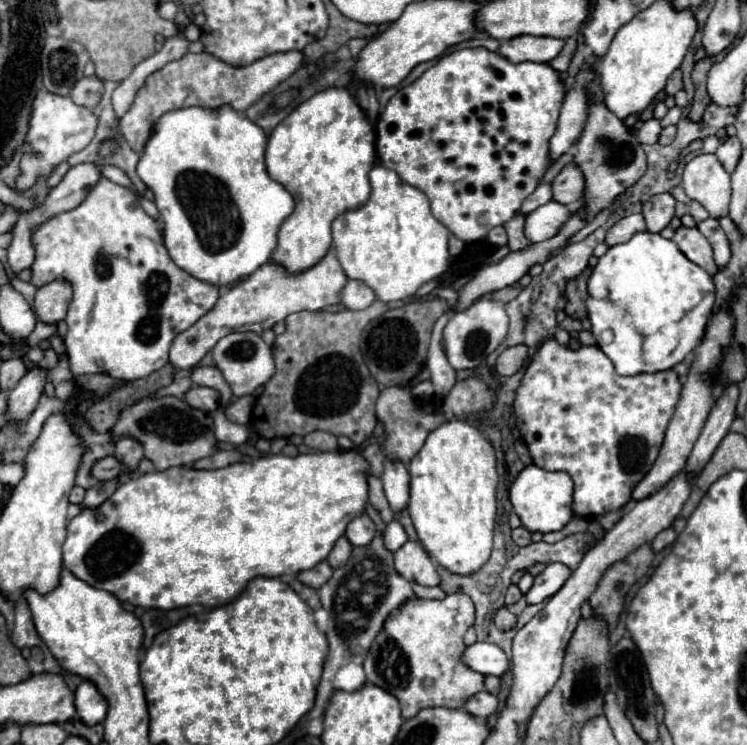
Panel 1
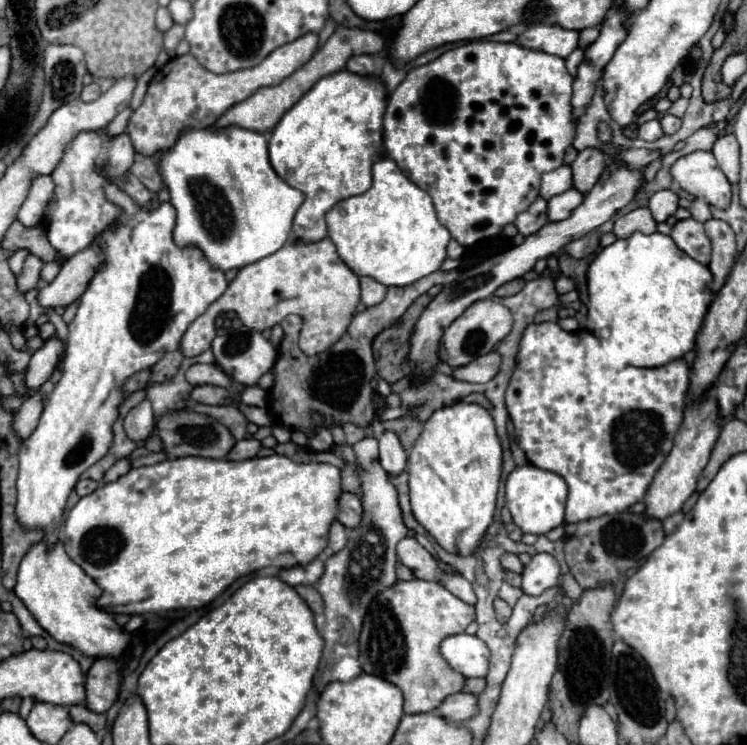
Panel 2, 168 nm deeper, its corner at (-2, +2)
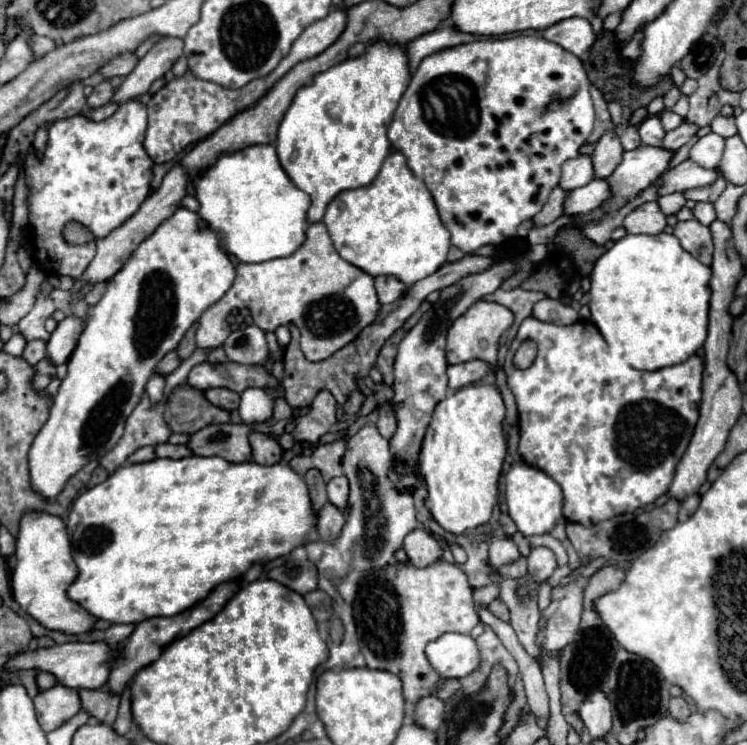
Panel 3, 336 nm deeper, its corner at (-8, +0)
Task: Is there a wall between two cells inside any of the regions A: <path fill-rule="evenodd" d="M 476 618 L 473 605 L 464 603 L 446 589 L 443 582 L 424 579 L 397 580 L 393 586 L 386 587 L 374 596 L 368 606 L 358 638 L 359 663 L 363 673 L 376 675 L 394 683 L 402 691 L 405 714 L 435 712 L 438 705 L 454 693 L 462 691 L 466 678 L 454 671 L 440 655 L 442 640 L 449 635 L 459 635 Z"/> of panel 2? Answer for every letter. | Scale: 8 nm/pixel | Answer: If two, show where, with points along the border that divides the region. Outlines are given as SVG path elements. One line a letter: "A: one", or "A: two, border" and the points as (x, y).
A: one

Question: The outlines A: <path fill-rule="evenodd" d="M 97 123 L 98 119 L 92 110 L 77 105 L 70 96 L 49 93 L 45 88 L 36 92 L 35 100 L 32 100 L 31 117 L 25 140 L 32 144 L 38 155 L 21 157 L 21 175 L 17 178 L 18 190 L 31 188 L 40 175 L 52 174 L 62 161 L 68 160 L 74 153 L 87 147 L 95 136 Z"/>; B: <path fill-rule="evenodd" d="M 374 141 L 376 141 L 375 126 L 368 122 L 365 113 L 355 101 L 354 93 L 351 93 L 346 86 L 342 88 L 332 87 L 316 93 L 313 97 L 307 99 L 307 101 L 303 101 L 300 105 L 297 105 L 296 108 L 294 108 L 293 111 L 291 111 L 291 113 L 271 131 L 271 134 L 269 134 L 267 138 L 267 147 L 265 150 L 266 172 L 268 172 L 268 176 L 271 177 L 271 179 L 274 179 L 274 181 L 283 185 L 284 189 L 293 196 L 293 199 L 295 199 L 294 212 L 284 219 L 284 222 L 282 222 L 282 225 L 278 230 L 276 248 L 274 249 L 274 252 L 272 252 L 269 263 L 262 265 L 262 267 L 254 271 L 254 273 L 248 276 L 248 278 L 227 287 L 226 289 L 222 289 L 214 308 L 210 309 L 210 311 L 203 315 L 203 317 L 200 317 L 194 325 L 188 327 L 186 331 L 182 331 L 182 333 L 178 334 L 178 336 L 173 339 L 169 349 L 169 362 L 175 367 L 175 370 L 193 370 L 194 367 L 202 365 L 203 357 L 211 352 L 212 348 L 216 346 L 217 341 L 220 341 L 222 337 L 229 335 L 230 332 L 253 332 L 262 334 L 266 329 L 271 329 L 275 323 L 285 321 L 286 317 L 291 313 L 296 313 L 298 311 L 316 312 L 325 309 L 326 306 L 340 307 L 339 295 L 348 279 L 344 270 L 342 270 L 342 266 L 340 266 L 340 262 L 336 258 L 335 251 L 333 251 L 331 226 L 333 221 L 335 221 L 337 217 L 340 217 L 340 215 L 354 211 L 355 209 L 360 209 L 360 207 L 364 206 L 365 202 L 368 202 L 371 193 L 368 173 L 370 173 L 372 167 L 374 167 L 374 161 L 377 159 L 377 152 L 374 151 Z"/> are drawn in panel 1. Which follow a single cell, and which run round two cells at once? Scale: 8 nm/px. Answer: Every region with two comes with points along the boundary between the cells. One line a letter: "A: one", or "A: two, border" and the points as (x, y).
A: one
B: two, border (332, 248), (310, 268), (295, 274), (288, 273), (281, 266), (268, 263)

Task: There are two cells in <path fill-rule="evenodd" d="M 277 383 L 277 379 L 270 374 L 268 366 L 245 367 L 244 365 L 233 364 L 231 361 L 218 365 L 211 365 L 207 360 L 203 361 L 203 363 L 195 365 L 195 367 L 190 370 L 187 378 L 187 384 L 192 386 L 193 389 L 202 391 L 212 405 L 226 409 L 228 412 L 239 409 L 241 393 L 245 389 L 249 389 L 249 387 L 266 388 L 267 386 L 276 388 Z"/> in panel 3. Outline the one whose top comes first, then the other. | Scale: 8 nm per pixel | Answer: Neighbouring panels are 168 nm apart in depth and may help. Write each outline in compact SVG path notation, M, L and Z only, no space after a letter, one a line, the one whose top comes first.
M203 361L190 370L187 378L188 385L202 392L207 389L225 388L241 394L249 387L276 388L277 383L268 366L245 367L231 361L218 365Z
M213 388L203 391L206 399L215 407L226 409L228 412L238 410L241 401L241 394L225 388Z

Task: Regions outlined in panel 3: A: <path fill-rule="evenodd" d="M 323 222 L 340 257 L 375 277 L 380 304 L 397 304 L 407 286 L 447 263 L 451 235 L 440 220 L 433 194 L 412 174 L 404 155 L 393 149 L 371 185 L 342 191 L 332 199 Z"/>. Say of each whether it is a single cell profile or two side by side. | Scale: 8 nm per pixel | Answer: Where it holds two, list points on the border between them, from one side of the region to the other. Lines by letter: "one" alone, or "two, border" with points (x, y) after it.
A: two, border (375, 277), (378, 275), (390, 275), (407, 285)

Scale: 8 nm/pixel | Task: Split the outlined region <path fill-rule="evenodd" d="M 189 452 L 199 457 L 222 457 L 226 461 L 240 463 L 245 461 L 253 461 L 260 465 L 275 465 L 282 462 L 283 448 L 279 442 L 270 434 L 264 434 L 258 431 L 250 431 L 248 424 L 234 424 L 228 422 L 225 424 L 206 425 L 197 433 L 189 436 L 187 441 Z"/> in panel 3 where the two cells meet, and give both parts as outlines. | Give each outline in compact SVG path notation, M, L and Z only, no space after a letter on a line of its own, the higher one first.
M248 424L206 425L189 436L187 446L192 455L222 457L226 461L240 463L251 460Z
M252 430L249 433L251 461L260 465L275 465L282 462L283 448L270 434Z

